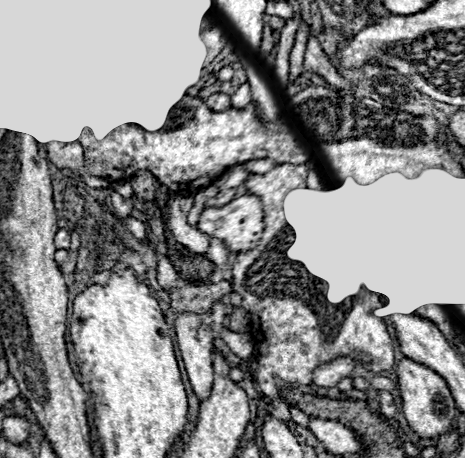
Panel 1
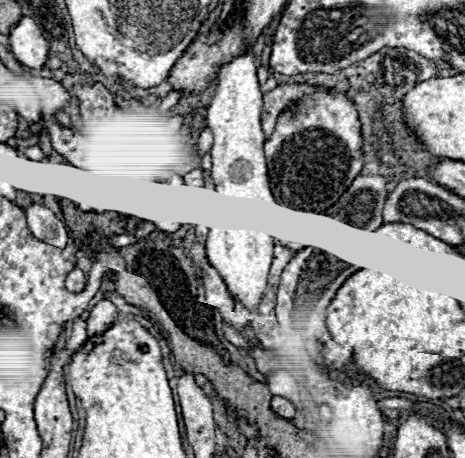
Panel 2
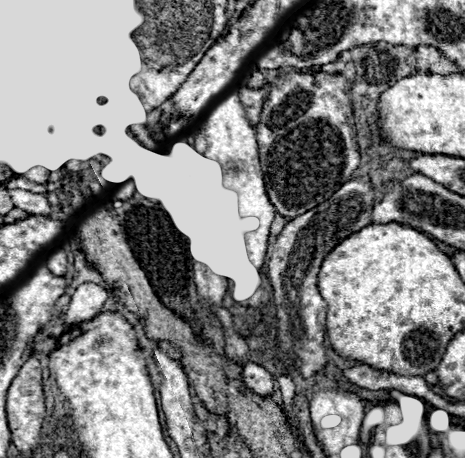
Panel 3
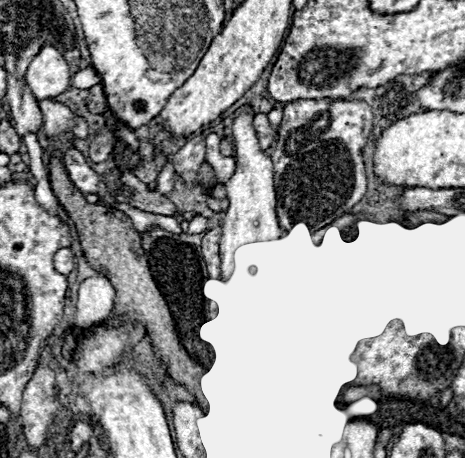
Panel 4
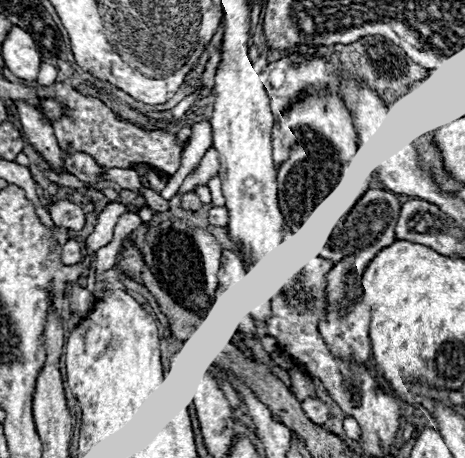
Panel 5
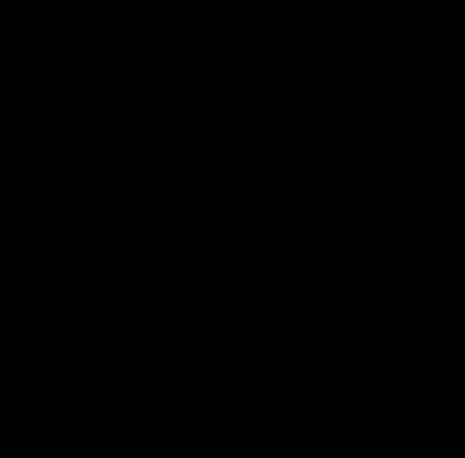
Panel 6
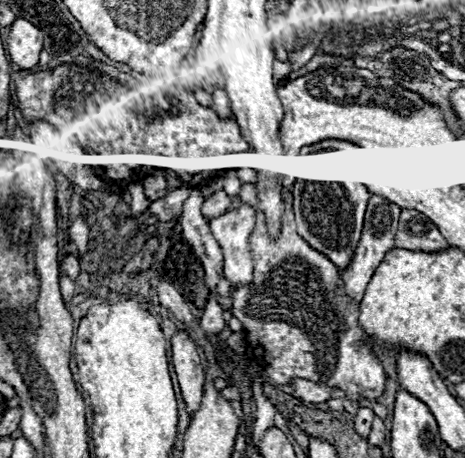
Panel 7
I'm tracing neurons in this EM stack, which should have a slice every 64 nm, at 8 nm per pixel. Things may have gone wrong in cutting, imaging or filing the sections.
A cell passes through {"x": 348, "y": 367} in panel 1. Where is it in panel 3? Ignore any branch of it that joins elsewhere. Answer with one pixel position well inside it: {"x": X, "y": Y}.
{"x": 259, "y": 381}

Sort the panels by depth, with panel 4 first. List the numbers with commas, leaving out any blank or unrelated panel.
4, 3, 2, 5, 7, 1

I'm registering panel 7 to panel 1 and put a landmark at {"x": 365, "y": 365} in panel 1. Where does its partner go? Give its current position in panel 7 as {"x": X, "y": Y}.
{"x": 358, "y": 384}

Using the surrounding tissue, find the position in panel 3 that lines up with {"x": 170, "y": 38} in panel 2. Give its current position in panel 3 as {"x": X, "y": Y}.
{"x": 188, "y": 49}

